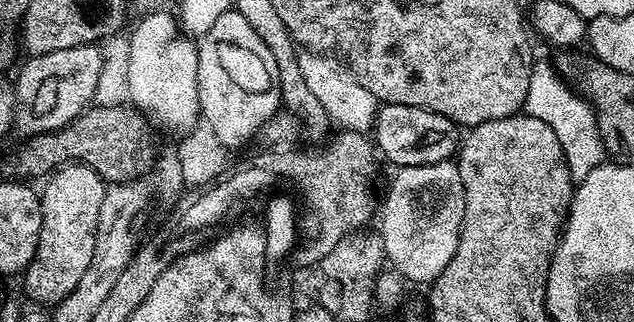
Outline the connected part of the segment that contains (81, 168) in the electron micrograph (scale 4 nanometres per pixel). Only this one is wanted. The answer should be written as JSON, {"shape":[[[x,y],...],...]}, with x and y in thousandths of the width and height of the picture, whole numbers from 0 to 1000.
{"shape":[[[126,503],[98,512],[76,550],[71,568],[74,571],[63,599],[68,693],[63,702],[62,764],[55,801],[50,804],[36,848],[36,866],[39,866],[43,913],[58,938],[57,947],[87,950],[118,901],[118,888],[131,863],[132,842],[144,820],[144,801],[148,798],[150,714],[155,711],[156,649],[169,578],[147,522]]]}

